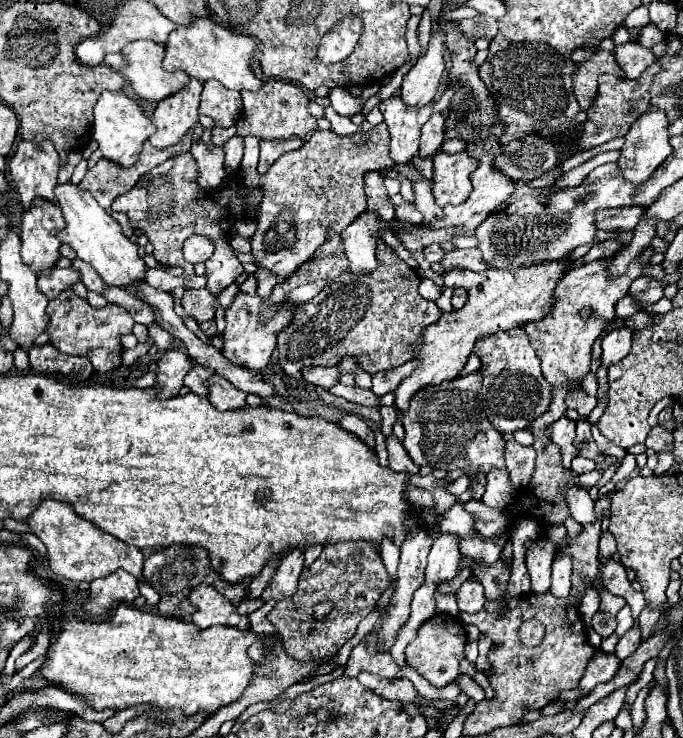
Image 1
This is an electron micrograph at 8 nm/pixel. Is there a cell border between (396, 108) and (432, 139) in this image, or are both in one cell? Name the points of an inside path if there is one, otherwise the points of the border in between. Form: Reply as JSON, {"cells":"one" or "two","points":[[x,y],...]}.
{"cells":"two","points":[[419,154],[419,138],[421,128],[424,126],[424,123],[428,121],[432,113],[439,112]]}

